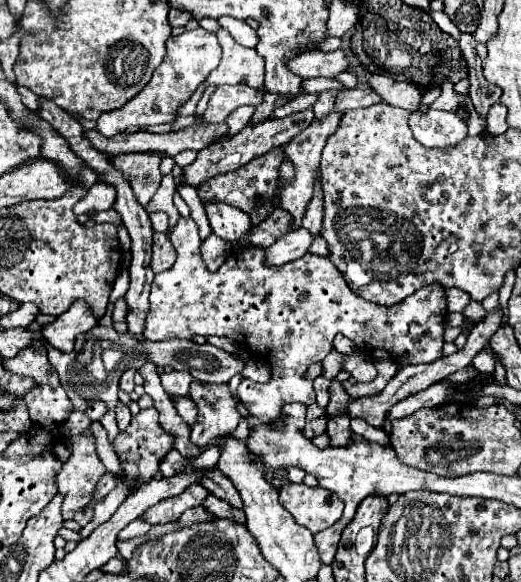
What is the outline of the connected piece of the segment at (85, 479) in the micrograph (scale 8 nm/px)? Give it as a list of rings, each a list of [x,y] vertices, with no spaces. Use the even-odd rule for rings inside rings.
[[[76,435],[72,437],[72,445],[72,455],[64,461],[64,467],[56,475],[58,493],[64,497],[64,521],[72,519],[78,509],[84,509],[88,505],[98,479],[106,473],[106,467],[96,453],[92,437]]]

